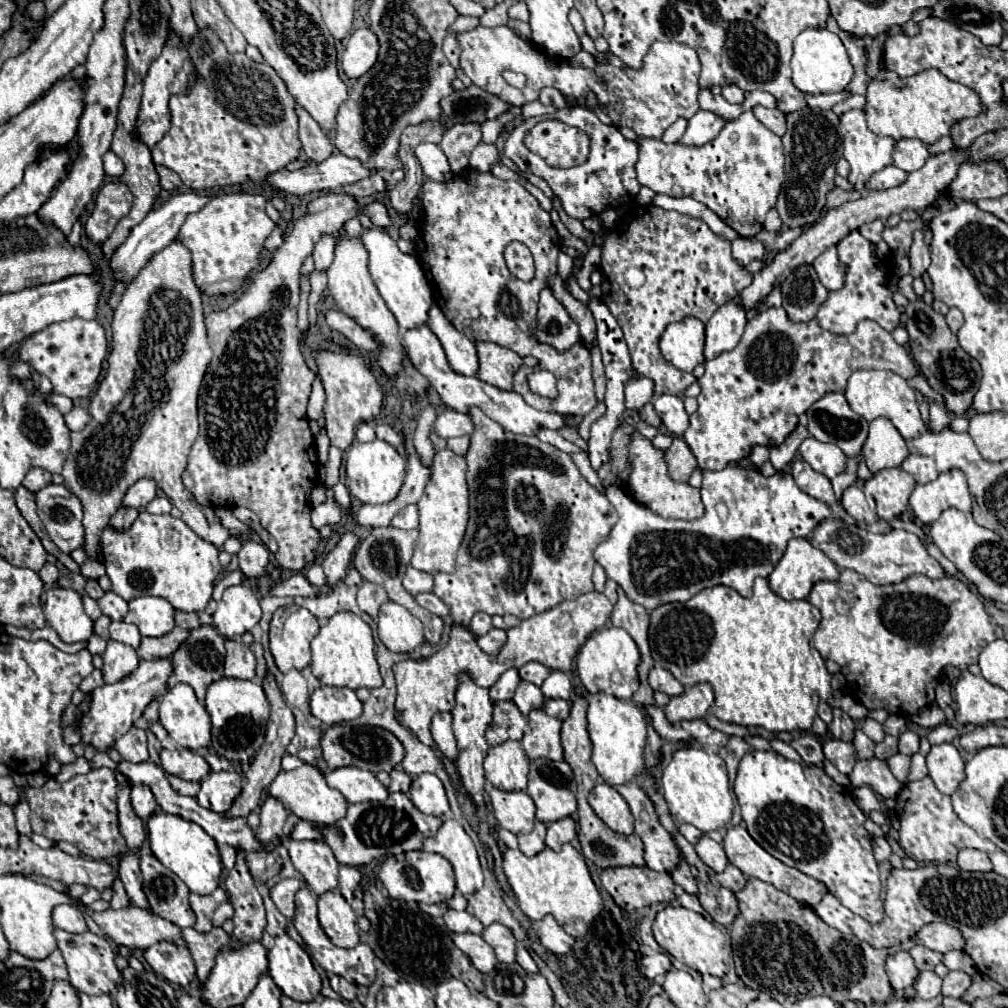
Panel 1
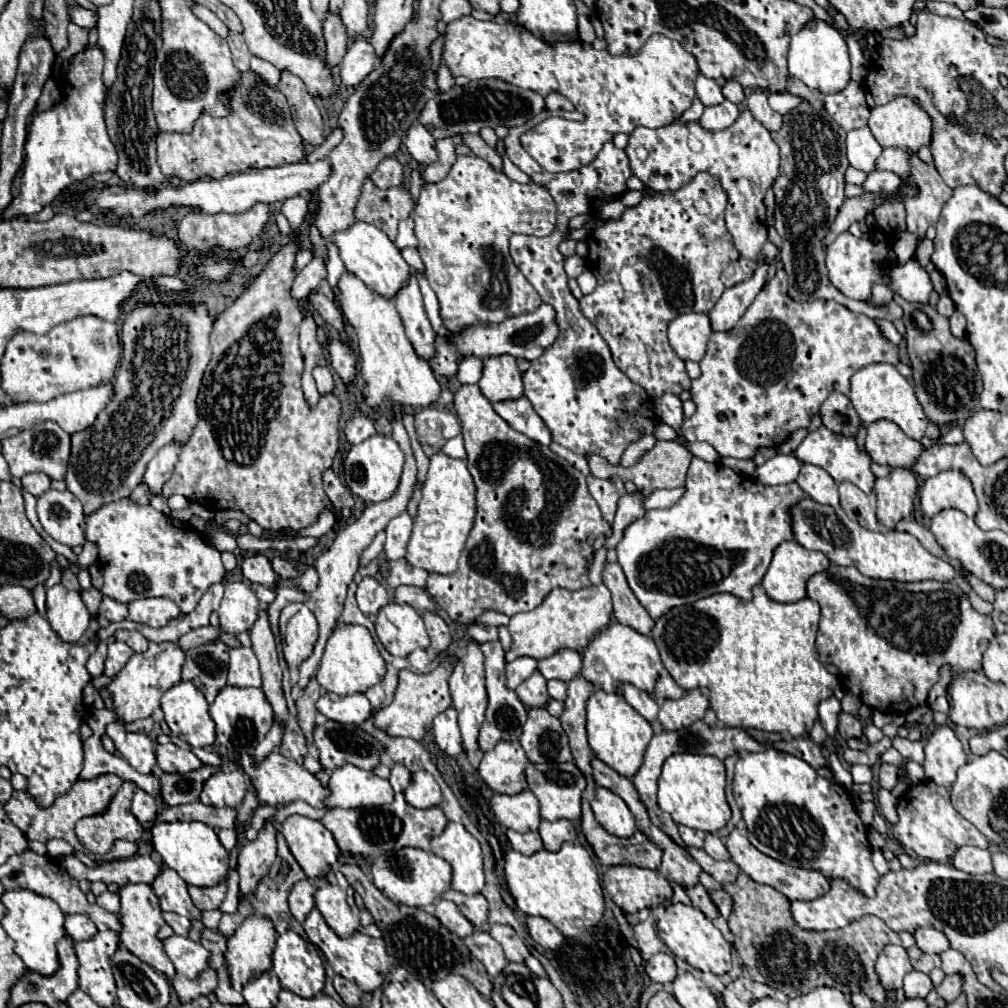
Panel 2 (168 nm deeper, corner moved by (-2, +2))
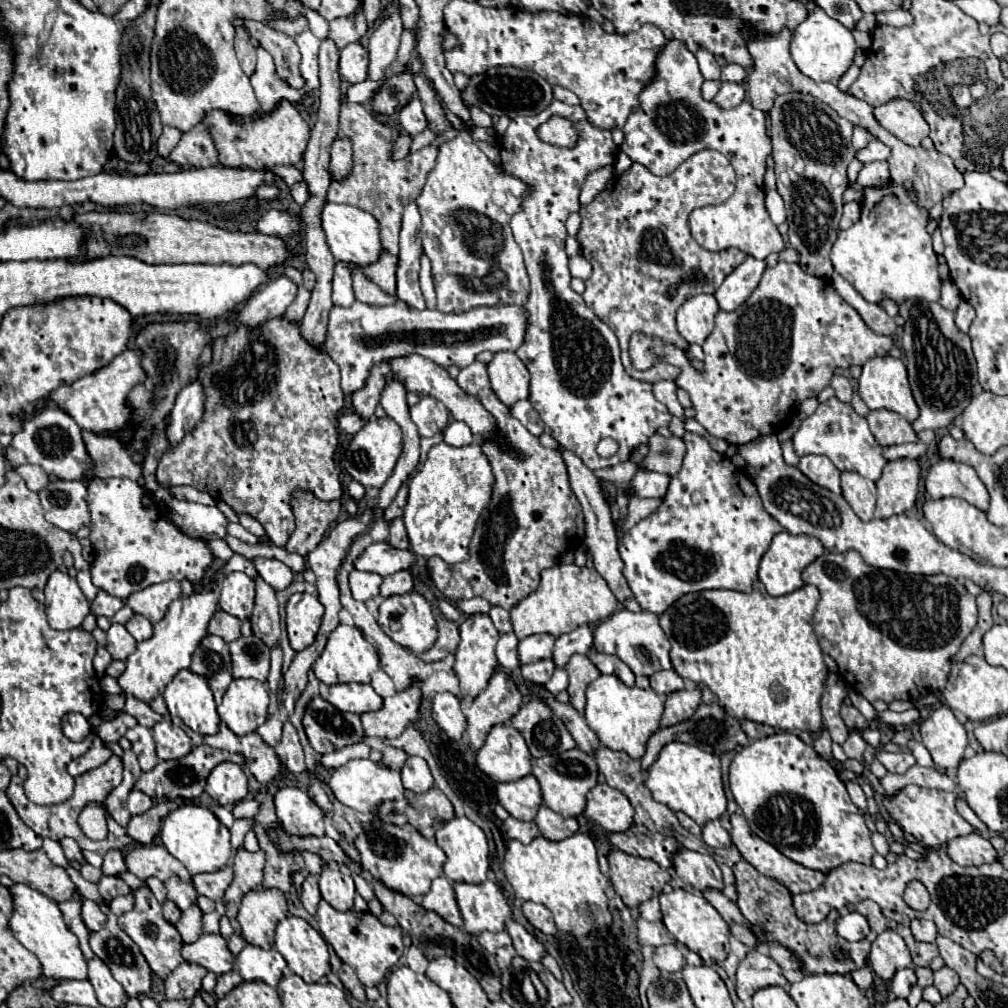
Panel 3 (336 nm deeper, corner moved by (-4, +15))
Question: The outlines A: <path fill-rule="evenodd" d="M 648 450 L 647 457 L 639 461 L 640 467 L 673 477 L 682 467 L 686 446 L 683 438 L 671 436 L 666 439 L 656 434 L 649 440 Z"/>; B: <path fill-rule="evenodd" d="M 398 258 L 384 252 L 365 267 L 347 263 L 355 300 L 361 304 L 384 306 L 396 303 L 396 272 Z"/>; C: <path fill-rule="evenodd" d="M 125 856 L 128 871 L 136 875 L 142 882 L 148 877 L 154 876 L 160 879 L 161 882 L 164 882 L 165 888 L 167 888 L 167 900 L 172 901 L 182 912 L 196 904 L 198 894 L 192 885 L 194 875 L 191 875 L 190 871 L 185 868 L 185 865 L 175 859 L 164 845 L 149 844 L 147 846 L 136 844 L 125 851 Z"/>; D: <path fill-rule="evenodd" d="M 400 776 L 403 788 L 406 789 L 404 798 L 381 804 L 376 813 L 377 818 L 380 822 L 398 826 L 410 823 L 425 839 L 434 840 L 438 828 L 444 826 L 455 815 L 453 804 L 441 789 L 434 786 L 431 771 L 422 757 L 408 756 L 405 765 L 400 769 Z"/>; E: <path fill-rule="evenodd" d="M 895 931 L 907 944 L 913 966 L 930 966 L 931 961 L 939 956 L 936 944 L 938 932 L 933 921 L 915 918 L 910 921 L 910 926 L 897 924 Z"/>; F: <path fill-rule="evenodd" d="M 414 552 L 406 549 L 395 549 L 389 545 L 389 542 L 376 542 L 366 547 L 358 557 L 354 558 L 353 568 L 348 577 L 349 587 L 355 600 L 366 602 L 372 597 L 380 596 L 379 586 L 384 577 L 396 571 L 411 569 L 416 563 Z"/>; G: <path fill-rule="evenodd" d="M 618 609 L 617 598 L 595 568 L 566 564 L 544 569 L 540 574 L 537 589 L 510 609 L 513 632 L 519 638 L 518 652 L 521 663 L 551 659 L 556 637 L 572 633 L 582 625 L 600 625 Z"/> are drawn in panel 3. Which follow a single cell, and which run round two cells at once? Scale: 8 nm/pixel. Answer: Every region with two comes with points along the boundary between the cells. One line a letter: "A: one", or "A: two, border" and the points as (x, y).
A: one
B: two, border (364, 267), (363, 270), (384, 290), (395, 294)
C: two, border (163, 881), (170, 876), (176, 875), (184, 882), (191, 884)
D: two, border (433, 786), (422, 793), (406, 790)
E: two, border (910, 926), (910, 933), (916, 940), (935, 942)
F: two, border (354, 570), (369, 570), (377, 572), (383, 577)
G: two, border (555, 637), (550, 632), (538, 632), (529, 634), (519, 640)

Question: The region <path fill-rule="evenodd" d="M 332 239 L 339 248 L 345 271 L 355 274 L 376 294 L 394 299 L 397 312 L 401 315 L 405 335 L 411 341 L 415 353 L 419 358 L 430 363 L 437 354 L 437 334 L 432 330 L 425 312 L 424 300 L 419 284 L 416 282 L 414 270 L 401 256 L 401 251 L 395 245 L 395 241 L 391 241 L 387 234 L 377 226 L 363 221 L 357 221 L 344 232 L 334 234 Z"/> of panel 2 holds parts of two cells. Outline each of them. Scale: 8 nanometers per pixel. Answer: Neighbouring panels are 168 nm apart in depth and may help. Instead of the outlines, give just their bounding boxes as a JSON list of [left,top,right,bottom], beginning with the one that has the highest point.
[[332,221,414,299],[394,275,437,363]]

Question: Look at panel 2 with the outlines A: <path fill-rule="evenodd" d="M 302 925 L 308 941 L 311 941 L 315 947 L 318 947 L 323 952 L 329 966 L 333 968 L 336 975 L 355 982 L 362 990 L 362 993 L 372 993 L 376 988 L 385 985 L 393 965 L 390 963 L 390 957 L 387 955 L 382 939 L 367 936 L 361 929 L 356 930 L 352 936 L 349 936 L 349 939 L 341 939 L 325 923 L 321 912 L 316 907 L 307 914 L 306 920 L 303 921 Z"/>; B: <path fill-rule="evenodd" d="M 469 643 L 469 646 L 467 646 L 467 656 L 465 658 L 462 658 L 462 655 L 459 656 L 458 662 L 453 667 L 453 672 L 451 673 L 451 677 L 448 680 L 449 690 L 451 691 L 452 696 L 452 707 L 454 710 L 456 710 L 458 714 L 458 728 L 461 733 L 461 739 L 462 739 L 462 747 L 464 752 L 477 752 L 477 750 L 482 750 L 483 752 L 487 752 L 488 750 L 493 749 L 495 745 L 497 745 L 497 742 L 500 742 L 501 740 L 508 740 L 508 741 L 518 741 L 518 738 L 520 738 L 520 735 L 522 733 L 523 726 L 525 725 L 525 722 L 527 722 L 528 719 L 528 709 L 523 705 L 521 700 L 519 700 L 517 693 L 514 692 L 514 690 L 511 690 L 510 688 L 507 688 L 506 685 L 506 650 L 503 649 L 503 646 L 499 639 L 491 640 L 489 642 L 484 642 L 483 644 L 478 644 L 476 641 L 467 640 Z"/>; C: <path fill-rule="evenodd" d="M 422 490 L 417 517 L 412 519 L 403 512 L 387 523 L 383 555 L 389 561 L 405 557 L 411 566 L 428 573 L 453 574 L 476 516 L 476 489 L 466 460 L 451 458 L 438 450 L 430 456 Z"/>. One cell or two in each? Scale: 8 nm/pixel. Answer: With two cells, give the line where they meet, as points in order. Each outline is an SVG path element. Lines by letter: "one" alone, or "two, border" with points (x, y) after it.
A: one
B: two, border (480, 645), (479, 649), (483, 657), (487, 696), (486, 709), (477, 738), (480, 748)
C: two, border (414, 519), (404, 553), (405, 556)

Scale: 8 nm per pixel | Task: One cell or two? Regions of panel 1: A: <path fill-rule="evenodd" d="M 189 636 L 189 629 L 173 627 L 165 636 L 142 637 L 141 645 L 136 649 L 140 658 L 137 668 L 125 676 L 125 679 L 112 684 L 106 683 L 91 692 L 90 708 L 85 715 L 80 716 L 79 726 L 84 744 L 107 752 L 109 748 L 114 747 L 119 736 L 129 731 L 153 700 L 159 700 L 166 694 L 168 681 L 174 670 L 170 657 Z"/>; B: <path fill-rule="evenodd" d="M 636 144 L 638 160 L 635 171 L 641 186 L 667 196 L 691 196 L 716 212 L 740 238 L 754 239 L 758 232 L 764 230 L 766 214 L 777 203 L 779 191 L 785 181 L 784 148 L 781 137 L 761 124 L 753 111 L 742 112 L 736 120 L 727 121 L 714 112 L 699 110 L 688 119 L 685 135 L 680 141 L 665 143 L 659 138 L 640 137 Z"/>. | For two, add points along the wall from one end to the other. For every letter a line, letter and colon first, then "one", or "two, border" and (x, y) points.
A: two, border (169, 658), (154, 659), (140, 659)
B: two, border (728, 121), (715, 137), (701, 145), (686, 145), (680, 140)

